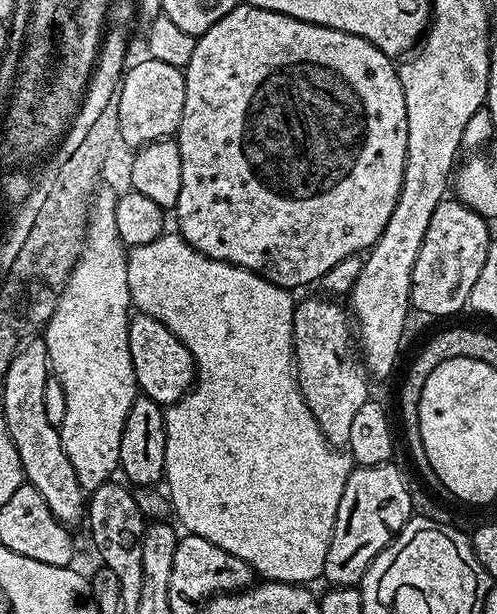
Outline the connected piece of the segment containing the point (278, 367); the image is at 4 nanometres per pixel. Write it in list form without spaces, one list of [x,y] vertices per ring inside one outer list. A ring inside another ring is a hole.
[[[163,233],[146,245],[131,248],[126,255],[126,281],[129,283],[131,306],[137,312],[162,321],[190,349],[192,359],[196,362],[196,382],[178,402],[167,404],[164,413],[166,425],[166,461],[164,462],[164,479],[168,483],[168,495],[172,498],[172,507],[180,518],[179,526],[187,534],[206,537],[218,549],[226,549],[226,553],[234,553],[234,557],[242,557],[251,565],[257,576],[274,583],[311,584],[311,579],[319,580],[326,565],[326,549],[330,549],[330,537],[334,529],[334,517],[338,513],[338,501],[342,501],[342,489],[346,489],[346,481],[350,477],[354,460],[351,454],[334,448],[322,437],[322,429],[318,429],[318,421],[310,413],[306,401],[302,397],[300,387],[296,383],[296,369],[292,353],[292,330],[294,329],[294,313],[296,303],[292,299],[293,292],[286,287],[272,283],[254,271],[244,267],[236,267],[233,263],[223,263],[217,259],[198,253],[178,233]]]

